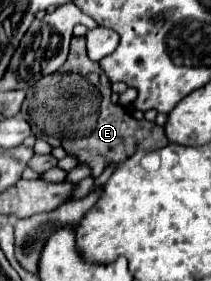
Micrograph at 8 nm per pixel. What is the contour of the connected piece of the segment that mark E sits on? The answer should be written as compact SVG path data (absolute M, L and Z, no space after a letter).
M72 37L72 45L70 45L70 55L66 59L66 63L52 75L42 77L34 87L28 89L26 101L22 103L22 117L30 121L32 125L32 133L38 139L48 141L52 147L62 145L68 153L78 155L80 163L88 163L92 167L92 177L98 177L106 165L110 163L120 163L124 159L128 159L130 155L134 155L136 151L158 151L162 147L168 145L166 133L160 125L150 123L146 119L138 119L132 117L124 107L120 105L112 105L110 101L110 79L108 75L102 71L102 67L94 61L88 59L86 55L86 41L84 37Z

